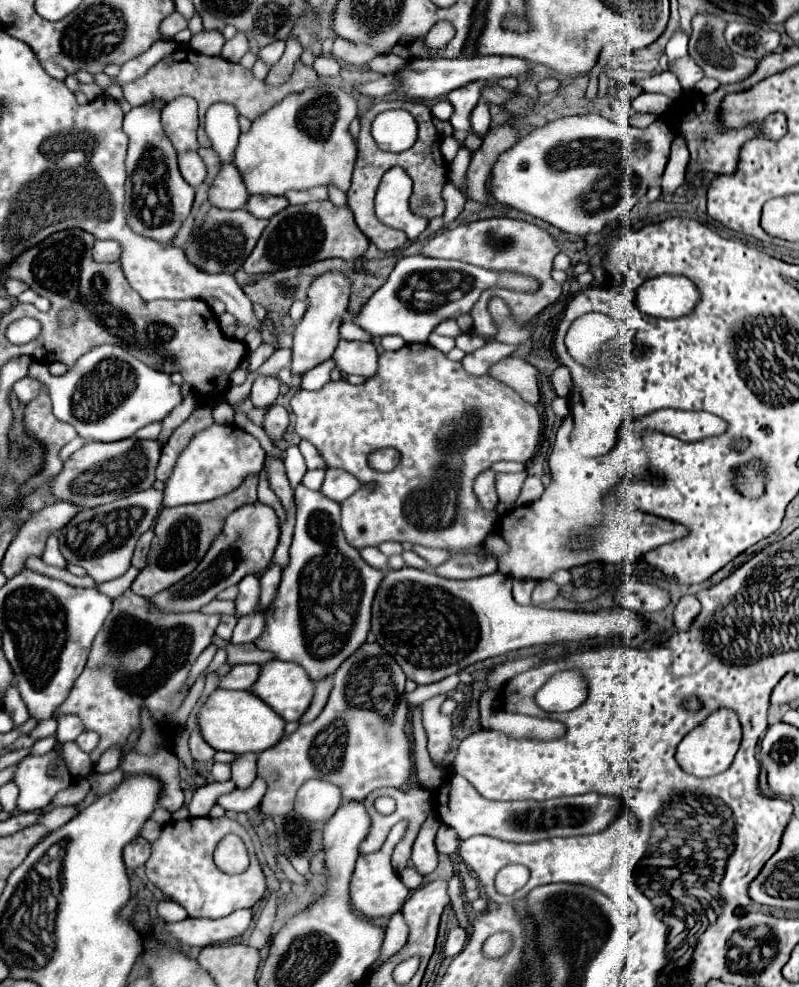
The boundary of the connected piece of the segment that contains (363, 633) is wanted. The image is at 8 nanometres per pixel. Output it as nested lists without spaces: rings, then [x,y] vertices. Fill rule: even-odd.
[[[299,484],[295,504],[297,524],[291,558],[283,568],[275,600],[265,610],[265,628],[255,646],[271,652],[277,660],[303,666],[309,678],[319,682],[335,674],[365,644],[371,628],[371,602],[383,572],[365,564],[359,552],[345,540],[339,524],[341,506],[337,502]]]

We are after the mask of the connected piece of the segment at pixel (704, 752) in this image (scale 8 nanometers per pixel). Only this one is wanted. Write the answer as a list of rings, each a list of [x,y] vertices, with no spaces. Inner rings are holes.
[[[717,710],[717,712],[713,712],[713,716],[709,716],[705,722],[701,722],[693,732],[689,732],[681,740],[675,758],[687,774],[707,778],[707,776],[721,774],[731,766],[731,762],[737,754],[739,742],[741,742],[741,726],[739,726],[737,714],[733,710]]]

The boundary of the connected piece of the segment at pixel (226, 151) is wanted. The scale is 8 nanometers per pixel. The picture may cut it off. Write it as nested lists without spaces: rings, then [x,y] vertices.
[[[215,103],[205,115],[205,132],[211,140],[211,148],[221,162],[233,160],[233,148],[239,138],[237,110],[231,104]]]

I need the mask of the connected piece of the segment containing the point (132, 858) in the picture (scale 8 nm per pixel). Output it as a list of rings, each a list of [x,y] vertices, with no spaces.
[[[137,838],[137,840],[129,842],[125,846],[125,850],[123,850],[123,862],[125,862],[125,866],[131,868],[131,870],[143,866],[147,862],[147,858],[149,858],[149,848],[151,848],[149,842],[145,842],[143,838]]]

